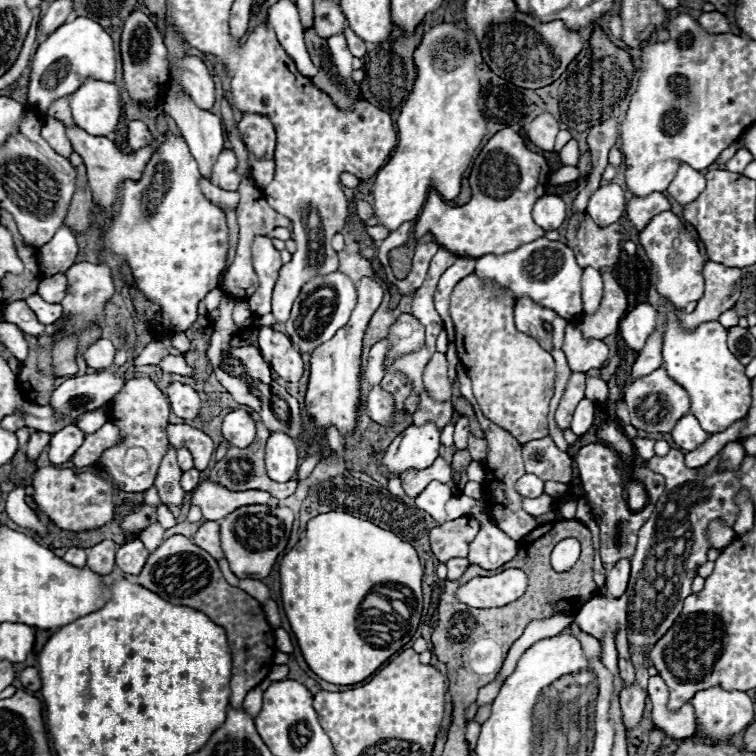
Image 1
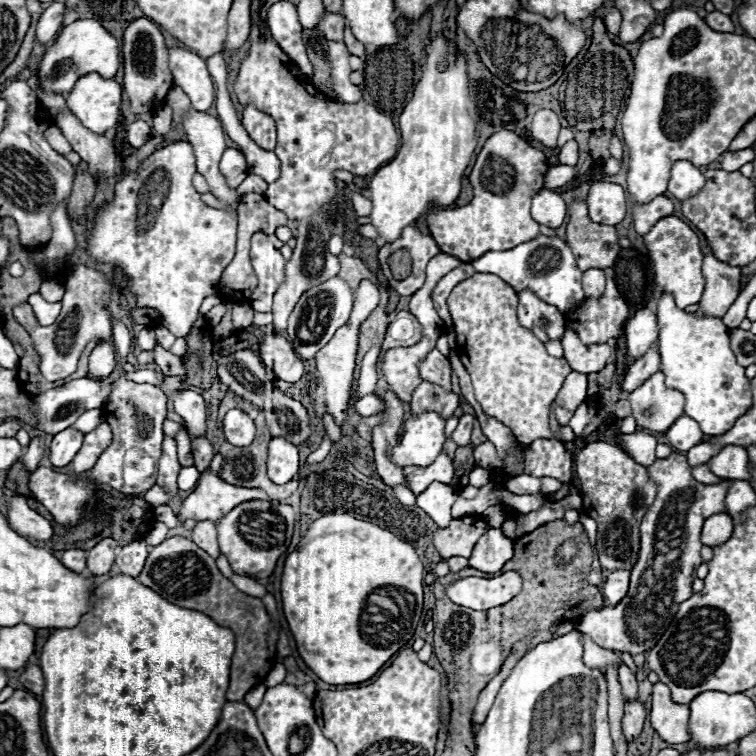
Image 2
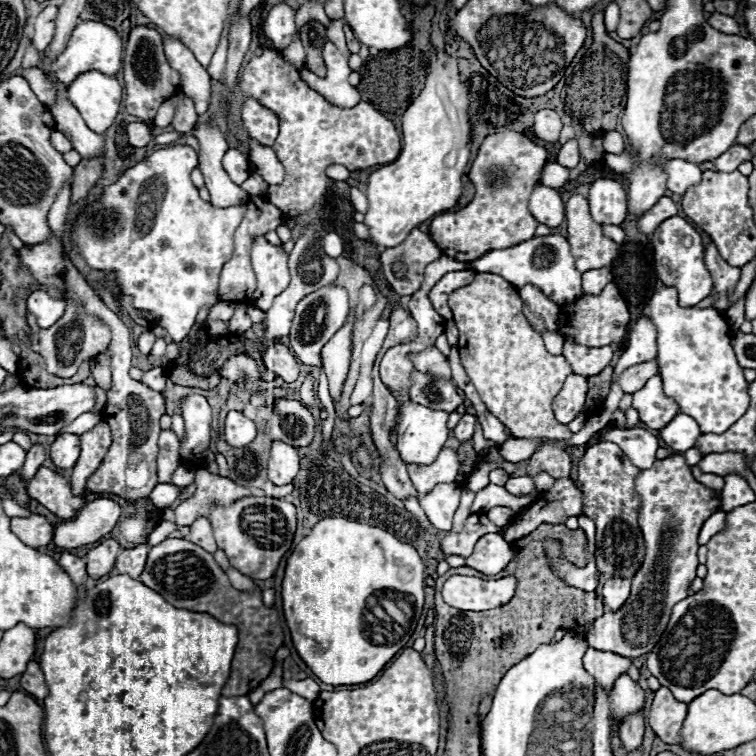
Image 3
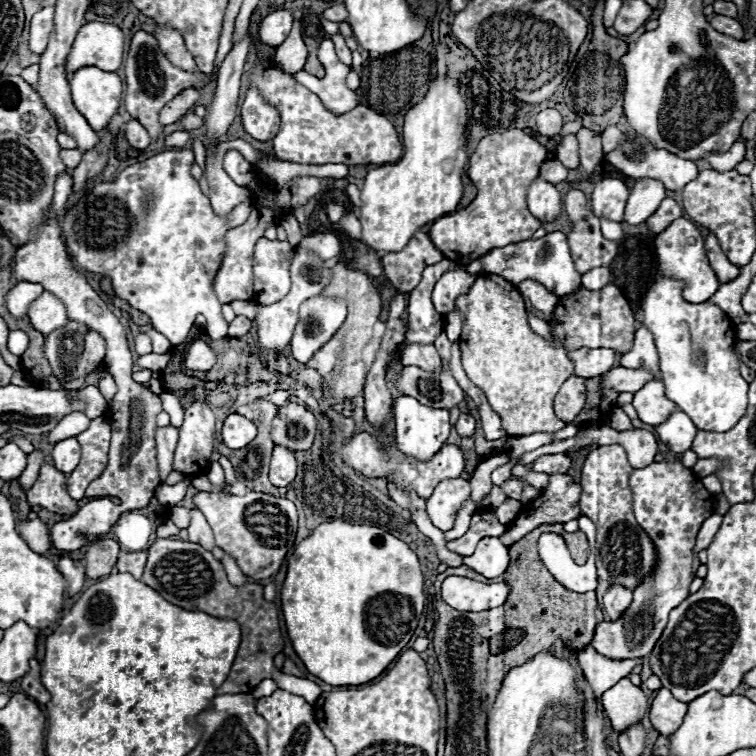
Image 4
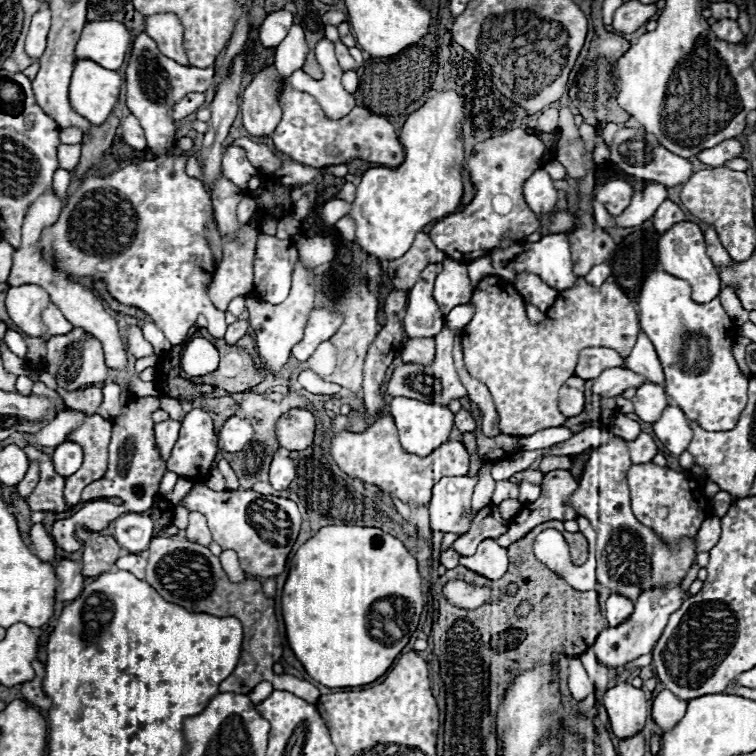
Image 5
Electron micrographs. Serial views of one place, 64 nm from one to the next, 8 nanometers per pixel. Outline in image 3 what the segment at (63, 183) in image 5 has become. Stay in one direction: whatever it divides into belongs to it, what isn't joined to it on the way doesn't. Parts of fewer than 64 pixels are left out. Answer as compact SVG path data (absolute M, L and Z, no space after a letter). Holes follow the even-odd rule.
M64 184L48 212L48 224L50 228L56 232L56 236L60 236L60 240L64 240L66 232L66 212L68 212L68 204L70 204L70 184Z

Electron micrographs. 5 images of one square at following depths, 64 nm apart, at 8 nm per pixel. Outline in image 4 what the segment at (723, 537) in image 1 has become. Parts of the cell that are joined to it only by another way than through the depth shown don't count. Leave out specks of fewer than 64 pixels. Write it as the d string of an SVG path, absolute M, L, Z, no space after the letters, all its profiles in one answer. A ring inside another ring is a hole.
M712 514L712 516L704 520L704 524L702 524L700 532L698 532L698 538L696 538L696 546L694 546L694 548L696 548L696 550L694 550L695 558L692 564L694 576L696 576L697 569L701 565L698 553L702 552L702 550L706 550L706 548L712 544L716 532L720 530L720 524L722 524L722 516L720 516L720 514Z

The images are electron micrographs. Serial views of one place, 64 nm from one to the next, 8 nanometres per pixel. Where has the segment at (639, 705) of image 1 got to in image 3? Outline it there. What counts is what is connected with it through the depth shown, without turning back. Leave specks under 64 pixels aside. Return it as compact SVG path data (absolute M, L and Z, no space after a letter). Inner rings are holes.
M642 712L628 716L620 728L618 728L618 736L622 740L622 748L626 752L638 750L642 746L642 738L644 738L644 718Z

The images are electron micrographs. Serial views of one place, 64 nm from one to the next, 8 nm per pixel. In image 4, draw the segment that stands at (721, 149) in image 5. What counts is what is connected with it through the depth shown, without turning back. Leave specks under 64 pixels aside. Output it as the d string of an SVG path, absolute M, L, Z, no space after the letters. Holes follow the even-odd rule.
M734 142L734 144L730 146L730 150L726 150L726 152L710 152L710 154L704 156L704 160L706 160L714 170L724 172L724 170L732 170L738 162L742 162L742 160L744 160L744 154L746 154L744 144L742 144L742 142Z

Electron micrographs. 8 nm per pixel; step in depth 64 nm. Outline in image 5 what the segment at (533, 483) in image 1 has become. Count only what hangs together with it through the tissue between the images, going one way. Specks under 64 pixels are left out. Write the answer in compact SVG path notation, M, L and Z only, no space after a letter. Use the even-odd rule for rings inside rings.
M504 480L504 482L496 482L496 490L494 490L494 496L492 496L492 504L500 504L508 498L518 498L518 486Z

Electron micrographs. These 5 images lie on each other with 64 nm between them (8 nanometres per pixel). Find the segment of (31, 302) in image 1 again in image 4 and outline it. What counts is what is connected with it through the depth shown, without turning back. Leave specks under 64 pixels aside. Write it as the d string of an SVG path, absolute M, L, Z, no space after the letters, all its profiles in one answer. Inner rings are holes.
M44 292L30 306L30 322L42 334L50 334L58 328L64 328L68 322L66 312L64 312L64 304L60 304L60 300L56 300L50 292Z

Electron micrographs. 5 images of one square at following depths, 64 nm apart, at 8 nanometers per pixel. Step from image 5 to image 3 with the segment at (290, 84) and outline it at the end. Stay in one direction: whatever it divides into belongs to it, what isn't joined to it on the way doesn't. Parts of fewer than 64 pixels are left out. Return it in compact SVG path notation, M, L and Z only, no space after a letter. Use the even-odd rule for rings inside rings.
M326 42L322 48L322 58L326 62L328 74L326 78L315 78L315 75L305 75L300 70L300 78L304 80L312 90L316 90L320 96L324 96L326 102L338 108L352 108L360 102L360 94L354 86L348 84L348 74L352 72L346 58L334 48L332 42Z

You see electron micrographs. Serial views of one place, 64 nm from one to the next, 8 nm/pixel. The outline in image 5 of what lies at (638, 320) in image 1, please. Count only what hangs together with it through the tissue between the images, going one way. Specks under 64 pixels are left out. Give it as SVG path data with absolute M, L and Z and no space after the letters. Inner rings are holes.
M640 332L638 342L636 342L632 354L626 358L626 366L632 372L644 376L646 382L664 386L664 374L662 374L660 360L656 356L656 350L652 348L652 342L644 336L644 332Z

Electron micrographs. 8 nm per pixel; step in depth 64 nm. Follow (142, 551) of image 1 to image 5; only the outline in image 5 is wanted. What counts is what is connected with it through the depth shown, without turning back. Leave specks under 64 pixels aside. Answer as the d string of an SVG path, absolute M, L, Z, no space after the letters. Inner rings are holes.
M122 554L116 562L116 566L120 570L126 570L126 572L132 572L136 578L144 578L144 572L146 572L146 556L142 554Z

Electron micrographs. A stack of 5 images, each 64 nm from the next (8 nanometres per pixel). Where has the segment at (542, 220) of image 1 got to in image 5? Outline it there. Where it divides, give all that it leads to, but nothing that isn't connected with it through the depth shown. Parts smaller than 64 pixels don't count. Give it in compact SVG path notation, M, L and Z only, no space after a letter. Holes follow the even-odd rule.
M536 170L526 182L524 182L524 198L532 212L536 214L548 214L554 210L558 196L552 186L552 178L544 170Z

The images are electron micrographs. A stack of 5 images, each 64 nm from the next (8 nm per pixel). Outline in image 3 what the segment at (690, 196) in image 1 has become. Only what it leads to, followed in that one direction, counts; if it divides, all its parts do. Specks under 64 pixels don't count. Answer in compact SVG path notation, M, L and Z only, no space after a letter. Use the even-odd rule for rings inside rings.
M672 158L672 160L662 162L662 170L668 176L666 186L674 194L684 194L688 190L688 186L698 184L702 180L702 172L700 172L698 164L682 160L682 158Z

